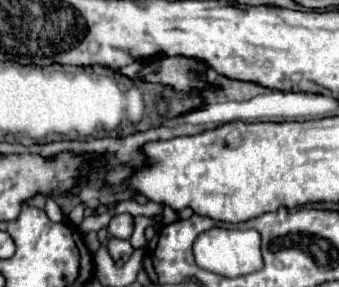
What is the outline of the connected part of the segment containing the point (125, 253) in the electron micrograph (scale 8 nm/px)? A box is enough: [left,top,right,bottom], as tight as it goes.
[108,238,134,260]

